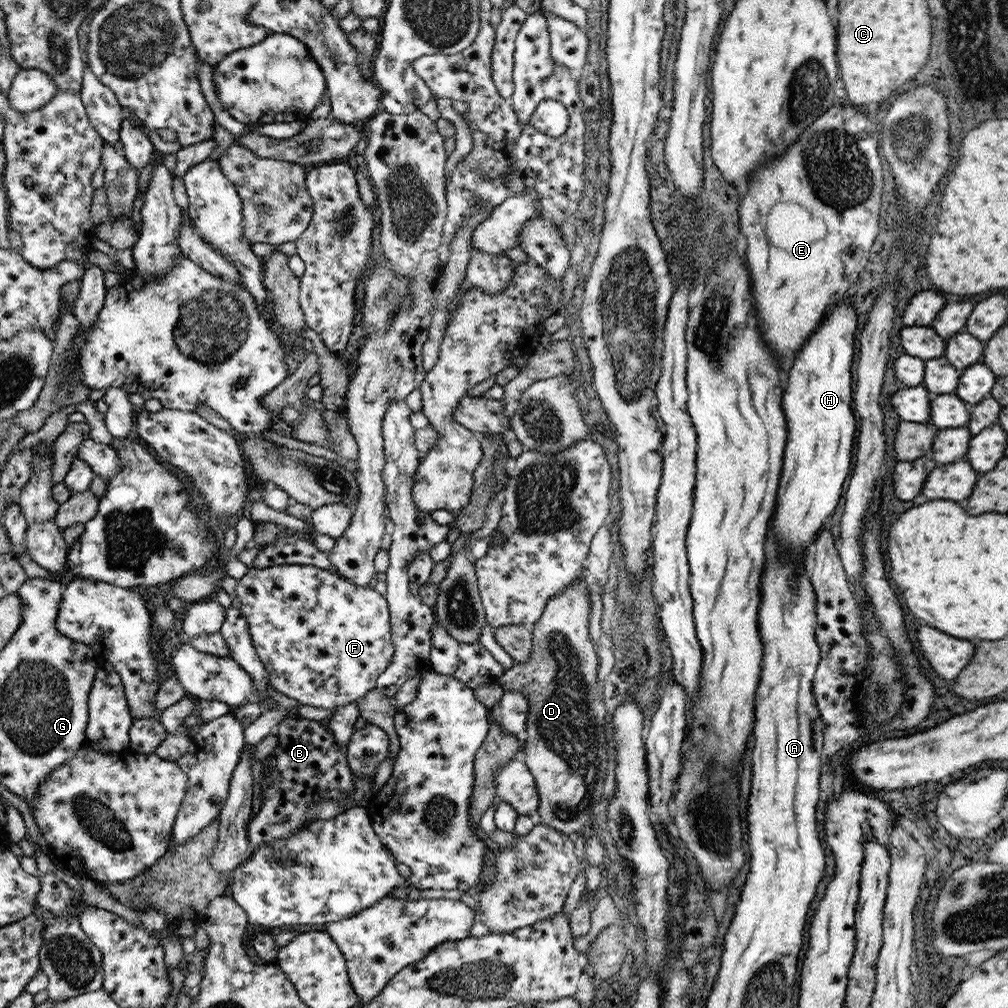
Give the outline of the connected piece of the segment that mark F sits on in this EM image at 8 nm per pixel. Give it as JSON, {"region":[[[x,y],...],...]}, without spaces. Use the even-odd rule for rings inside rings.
{"region":[[[276,564],[268,568],[252,567],[242,577],[242,580],[237,581],[235,592],[241,604],[240,610],[248,621],[248,628],[255,651],[258,653],[259,659],[269,674],[269,684],[278,690],[278,692],[282,692],[282,694],[297,700],[300,705],[307,704],[308,706],[316,706],[316,708],[330,708],[333,711],[335,708],[346,706],[351,702],[357,702],[367,692],[370,692],[377,686],[379,676],[385,672],[393,660],[395,646],[393,644],[389,604],[386,597],[384,598],[382,594],[378,594],[373,588],[362,588],[357,584],[352,584],[344,577],[338,575],[334,570],[322,570],[317,566],[301,564]]]}

